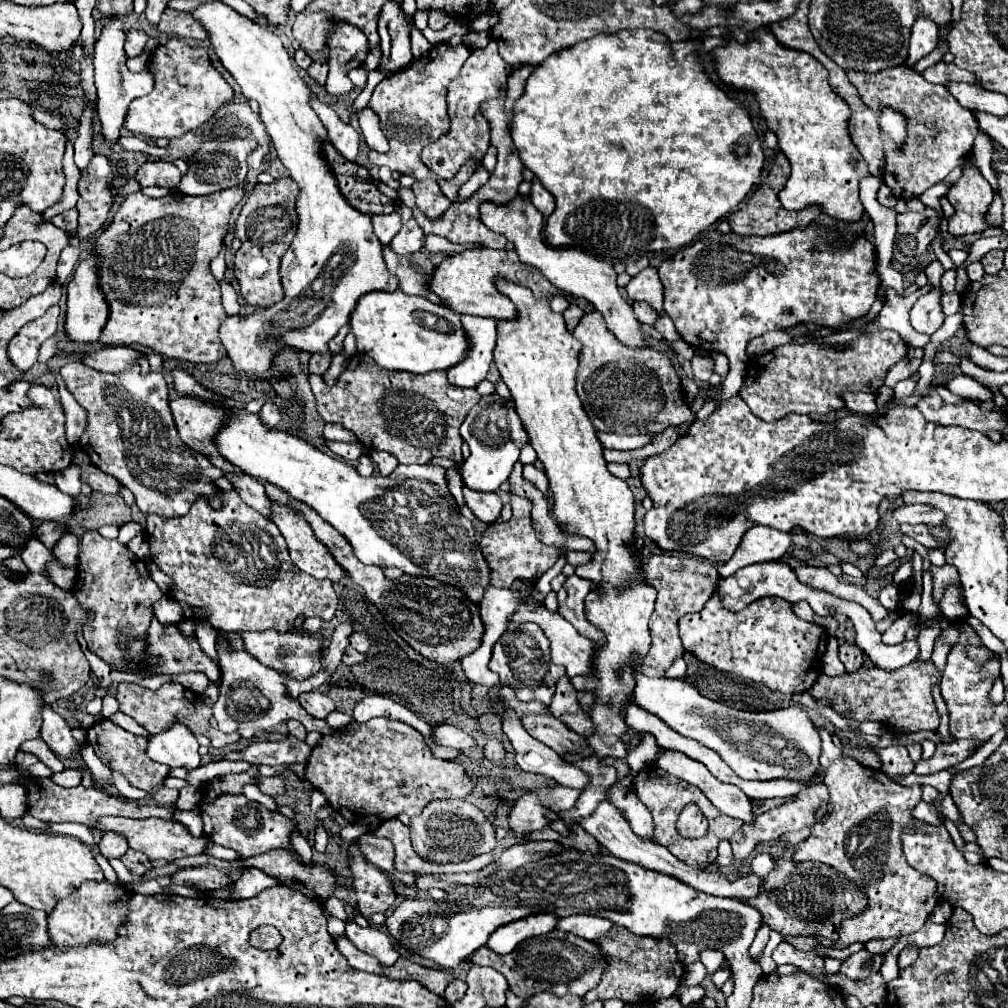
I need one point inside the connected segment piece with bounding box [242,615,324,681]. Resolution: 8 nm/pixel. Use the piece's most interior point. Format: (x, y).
(299, 653)

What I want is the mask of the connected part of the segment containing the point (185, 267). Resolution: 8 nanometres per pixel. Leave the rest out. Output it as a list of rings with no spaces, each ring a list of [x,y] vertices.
[[[230,187],[202,197],[172,191],[166,197],[152,199],[138,191],[124,199],[114,221],[94,245],[94,253],[100,255],[100,287],[110,305],[110,317],[100,335],[102,345],[136,343],[150,347],[162,357],[192,363],[216,363],[226,357],[226,349],[218,339],[218,329],[226,319],[226,311],[220,301],[220,283],[210,273],[210,261],[218,257],[228,233],[230,213],[244,193],[244,187]]]

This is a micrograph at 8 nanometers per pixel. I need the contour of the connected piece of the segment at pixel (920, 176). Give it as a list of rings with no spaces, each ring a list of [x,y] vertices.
[[[900,65],[892,69],[882,69],[878,73],[860,73],[846,71],[852,85],[862,95],[862,101],[880,115],[882,103],[894,107],[896,111],[906,115],[908,135],[904,145],[898,149],[892,141],[884,139],[884,155],[886,167],[882,181],[892,189],[894,197],[900,199],[916,199],[926,189],[942,181],[954,167],[964,163],[970,155],[972,141],[978,135],[978,123],[972,111],[966,111],[944,85],[934,85],[922,79],[920,73]]]

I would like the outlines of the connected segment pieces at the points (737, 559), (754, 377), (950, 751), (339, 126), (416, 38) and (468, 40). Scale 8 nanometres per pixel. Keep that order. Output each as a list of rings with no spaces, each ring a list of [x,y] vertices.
[[[752,527],[738,545],[736,555],[718,567],[720,577],[730,577],[738,569],[764,563],[764,561],[778,561],[790,547],[790,535],[782,533],[772,527]]]
[[[896,331],[862,335],[846,351],[816,343],[782,345],[750,363],[740,397],[762,421],[776,421],[790,411],[826,415],[844,407],[844,401],[840,399],[844,391],[878,393],[888,369],[904,359],[906,353],[908,347]]]
[[[954,739],[952,743],[938,743],[934,757],[928,761],[918,761],[914,767],[914,773],[930,775],[942,769],[950,769],[960,761],[968,759],[982,745],[984,741],[978,741],[978,739]]]
[[[312,95],[312,107],[318,113],[318,117],[322,119],[322,123],[328,129],[328,141],[350,161],[354,161],[354,157],[358,155],[360,149],[360,133],[352,127],[346,125],[338,119],[338,115],[326,105],[322,103],[318,97]]]
[[[414,29],[410,37],[412,37],[412,53],[414,53],[414,59],[426,57],[428,51],[430,51],[430,47],[432,47],[432,45],[426,41],[426,37],[424,37],[418,29]]]
[[[482,31],[482,33],[468,33],[468,35],[464,35],[464,43],[466,43],[466,47],[472,47],[472,49],[486,47],[488,41],[490,41],[490,33],[488,33],[488,31]]]

